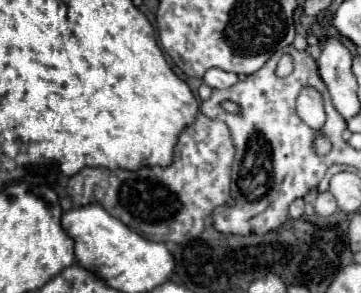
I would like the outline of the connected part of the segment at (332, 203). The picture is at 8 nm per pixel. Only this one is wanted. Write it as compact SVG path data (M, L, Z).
M326 191L326 193L318 193L318 197L316 197L316 201L314 201L314 209L316 209L316 213L322 215L322 217L332 215L332 213L338 209L334 195L328 193L328 191Z

